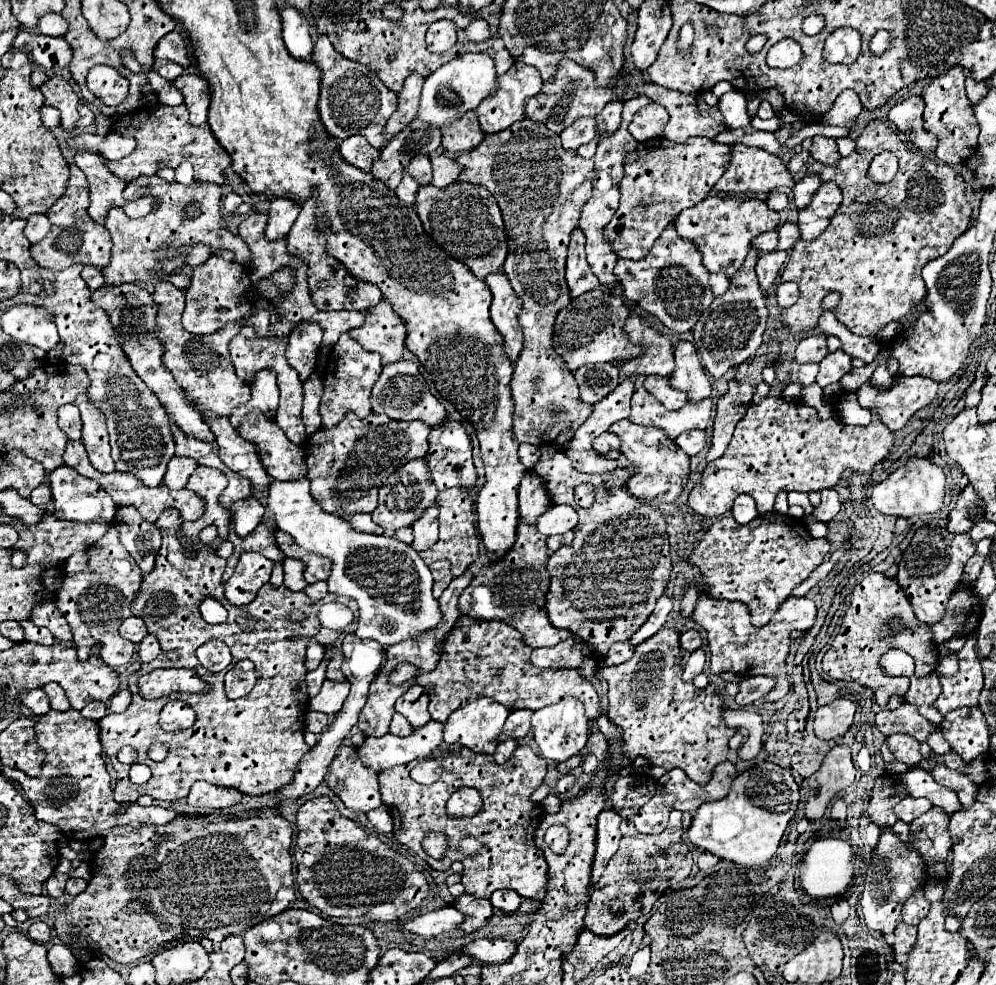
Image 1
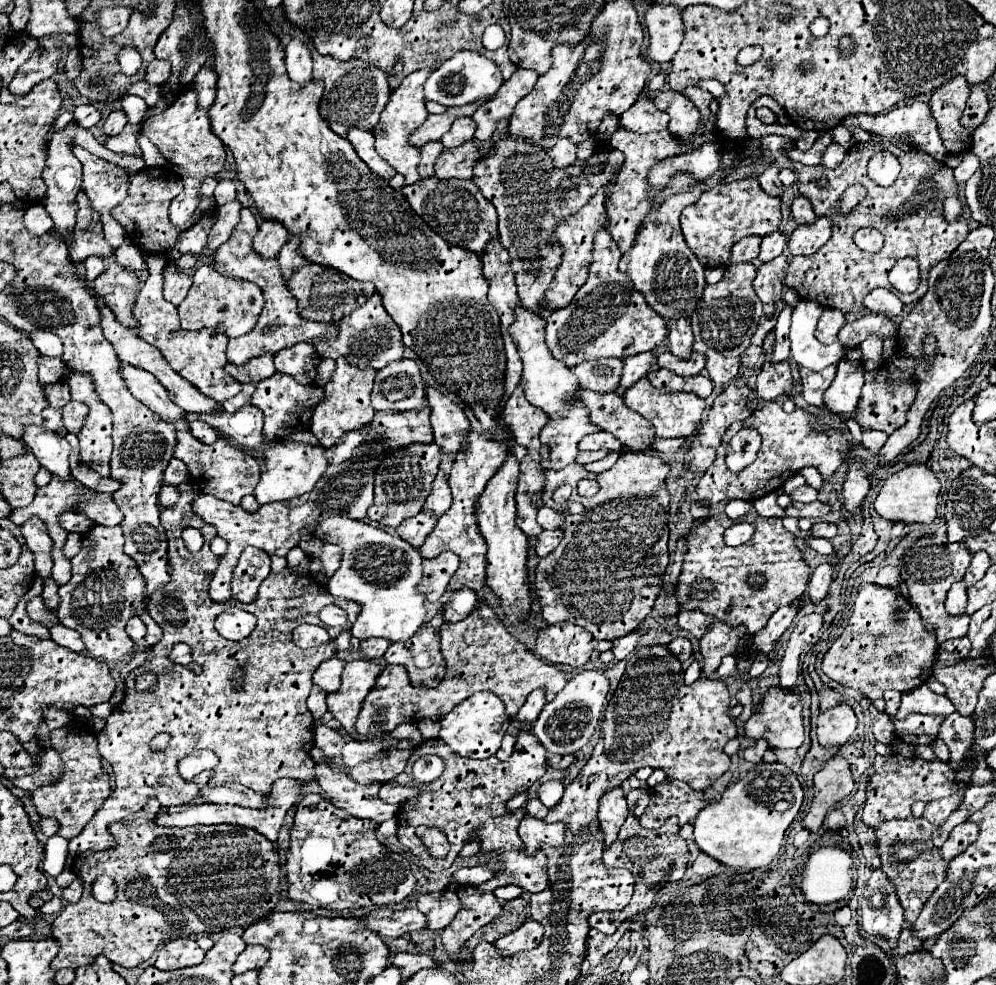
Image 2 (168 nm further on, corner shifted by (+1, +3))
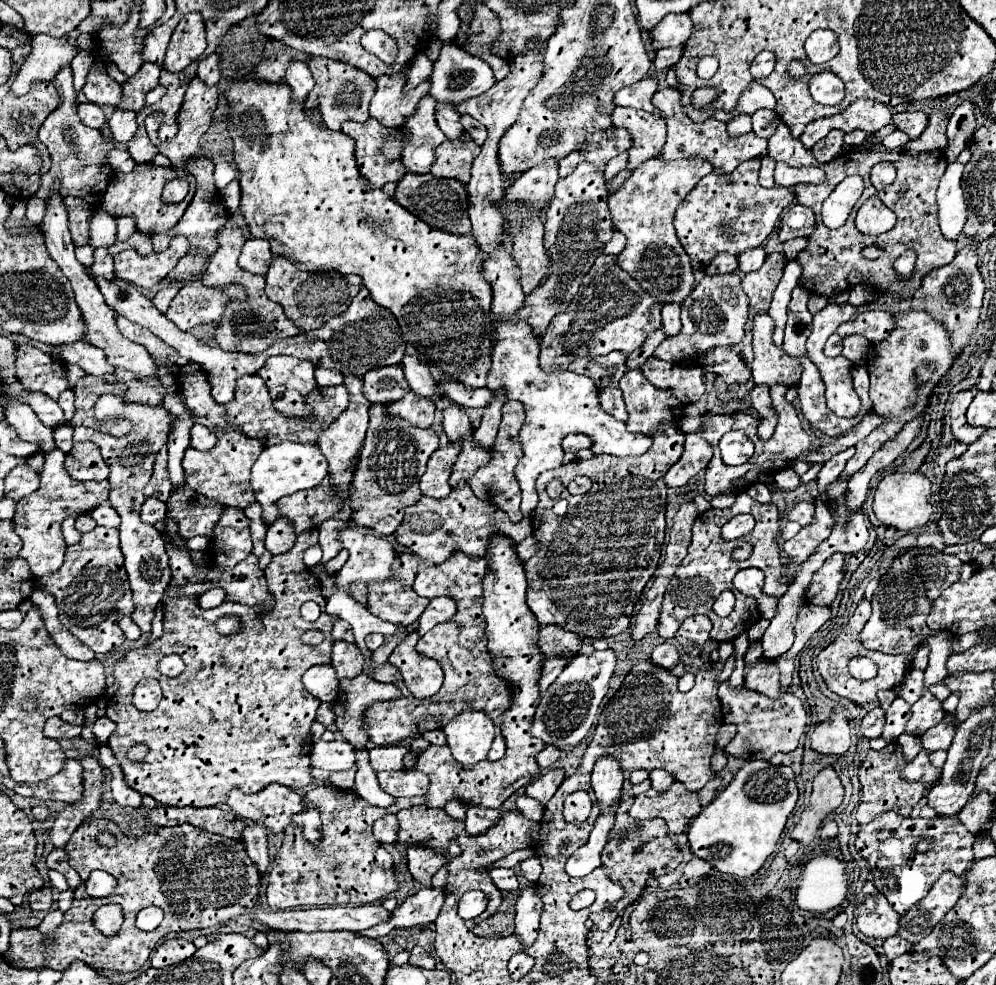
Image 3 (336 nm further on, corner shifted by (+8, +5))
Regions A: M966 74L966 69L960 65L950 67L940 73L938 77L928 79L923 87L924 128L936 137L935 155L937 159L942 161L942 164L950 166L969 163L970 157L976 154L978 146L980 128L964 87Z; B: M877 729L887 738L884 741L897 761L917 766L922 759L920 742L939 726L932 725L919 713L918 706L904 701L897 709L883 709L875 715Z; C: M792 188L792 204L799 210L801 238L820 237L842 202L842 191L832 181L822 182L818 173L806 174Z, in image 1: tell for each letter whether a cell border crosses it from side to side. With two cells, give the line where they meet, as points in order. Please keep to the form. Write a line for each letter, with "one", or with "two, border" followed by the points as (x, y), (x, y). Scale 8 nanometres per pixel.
A: one
B: two, border (886, 736), (893, 732), (906, 732), (920, 741)
C: two, border (822, 182), (811, 196), (810, 201), (799, 210)

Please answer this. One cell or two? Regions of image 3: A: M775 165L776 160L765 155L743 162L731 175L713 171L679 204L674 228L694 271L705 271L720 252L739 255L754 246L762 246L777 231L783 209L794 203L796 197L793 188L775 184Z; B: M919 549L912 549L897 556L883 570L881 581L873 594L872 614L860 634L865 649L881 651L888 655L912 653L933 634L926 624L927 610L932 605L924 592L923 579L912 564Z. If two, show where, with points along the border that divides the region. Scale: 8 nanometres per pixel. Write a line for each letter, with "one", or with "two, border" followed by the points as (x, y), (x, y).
A: two, border (760, 157), (757, 173), (758, 182), (764, 187), (776, 185)
B: one

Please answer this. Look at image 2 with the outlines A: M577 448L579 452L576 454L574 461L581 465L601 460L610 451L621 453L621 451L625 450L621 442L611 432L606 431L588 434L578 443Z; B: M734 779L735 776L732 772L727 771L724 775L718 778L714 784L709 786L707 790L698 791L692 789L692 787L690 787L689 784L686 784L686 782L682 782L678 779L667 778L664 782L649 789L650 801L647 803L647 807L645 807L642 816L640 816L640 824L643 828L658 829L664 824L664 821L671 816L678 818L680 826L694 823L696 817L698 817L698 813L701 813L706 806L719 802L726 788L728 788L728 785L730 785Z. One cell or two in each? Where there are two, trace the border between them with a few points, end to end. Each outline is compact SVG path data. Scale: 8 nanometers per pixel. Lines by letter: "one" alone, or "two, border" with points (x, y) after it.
A: two, border (579, 451), (581, 449), (595, 450), (603, 447), (609, 451)
B: one

